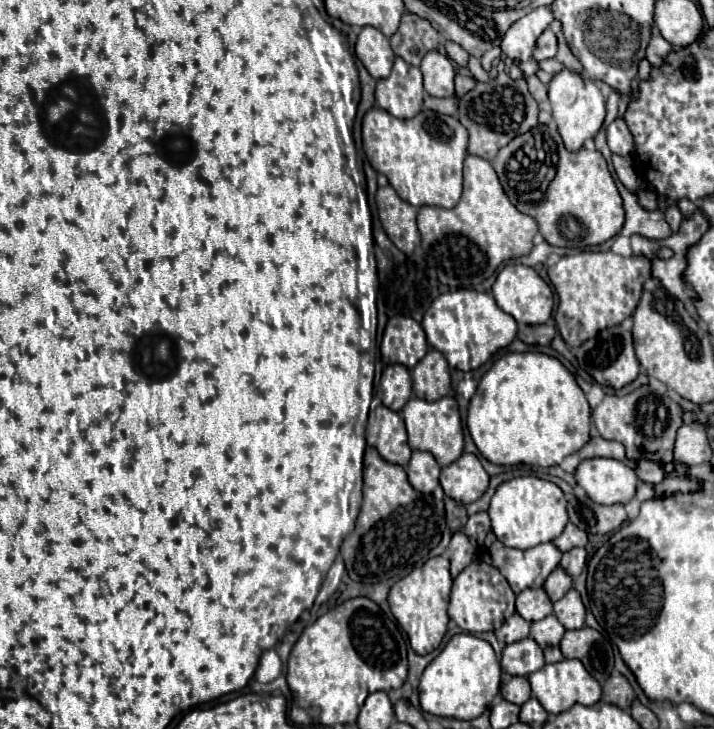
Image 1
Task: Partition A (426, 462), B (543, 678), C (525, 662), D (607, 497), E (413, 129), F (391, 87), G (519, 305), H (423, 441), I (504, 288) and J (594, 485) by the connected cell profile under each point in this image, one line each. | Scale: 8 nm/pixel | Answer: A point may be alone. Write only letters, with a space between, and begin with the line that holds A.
A
B
C
D J
E
F
G I
H

